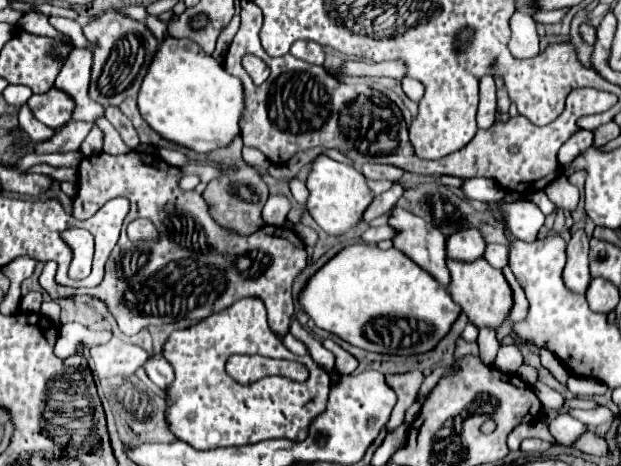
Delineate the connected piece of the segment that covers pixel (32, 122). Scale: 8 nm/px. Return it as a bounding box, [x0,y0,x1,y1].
[18,104,54,142]

